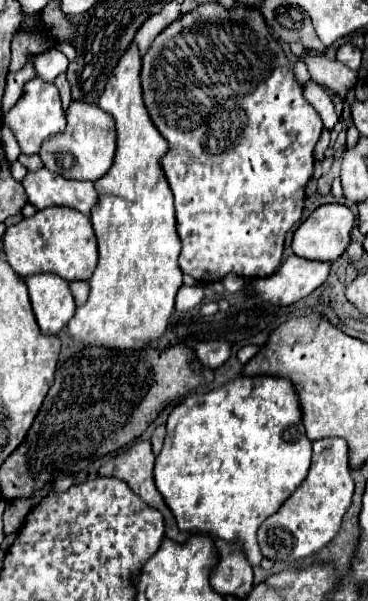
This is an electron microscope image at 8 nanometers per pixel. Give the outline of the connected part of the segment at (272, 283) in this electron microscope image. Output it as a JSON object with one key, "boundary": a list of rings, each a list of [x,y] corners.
{"boundary":[[[292,253],[272,277],[256,279],[250,285],[256,287],[264,301],[274,305],[292,305],[294,301],[308,297],[314,289],[318,289],[326,281],[328,273],[328,261],[308,261]]]}

